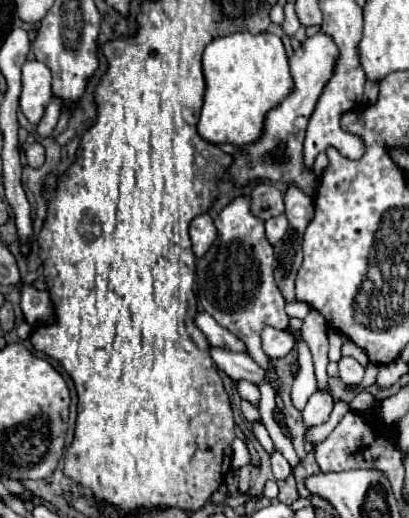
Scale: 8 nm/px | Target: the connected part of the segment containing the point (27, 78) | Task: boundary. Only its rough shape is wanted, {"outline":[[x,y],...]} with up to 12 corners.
{"outline":[[40,61],[22,67],[20,109],[38,123],[52,101],[52,75]]}

